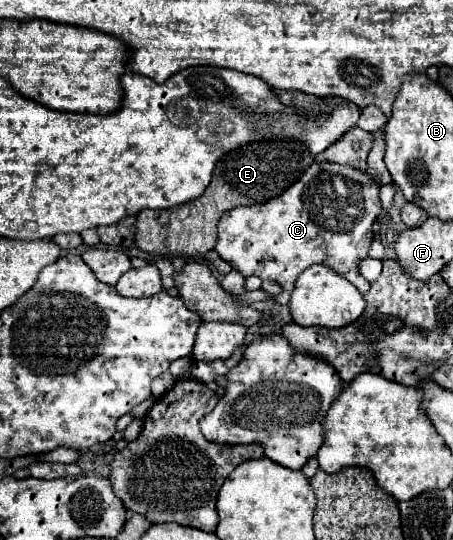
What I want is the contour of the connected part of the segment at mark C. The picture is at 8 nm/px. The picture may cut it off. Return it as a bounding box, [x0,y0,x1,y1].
[215,163,383,305]

